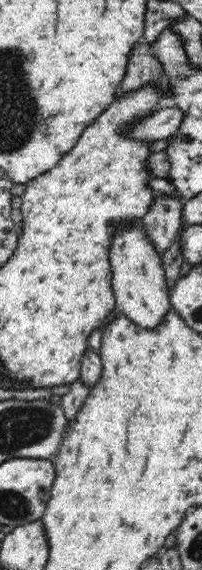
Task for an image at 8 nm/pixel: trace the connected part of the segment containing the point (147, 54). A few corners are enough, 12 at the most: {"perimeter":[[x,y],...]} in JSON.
{"perimeter":[[138,41],[120,91],[160,84],[163,66],[151,43]]}

